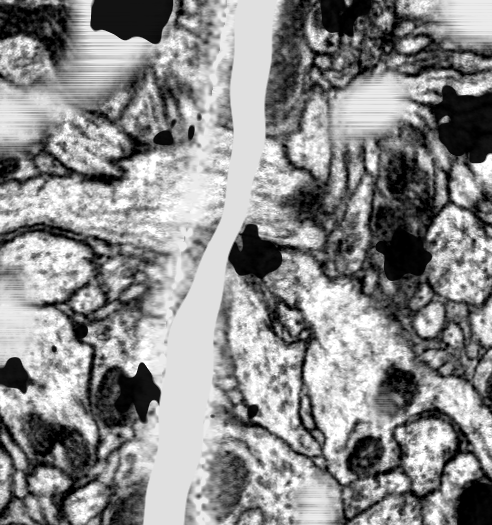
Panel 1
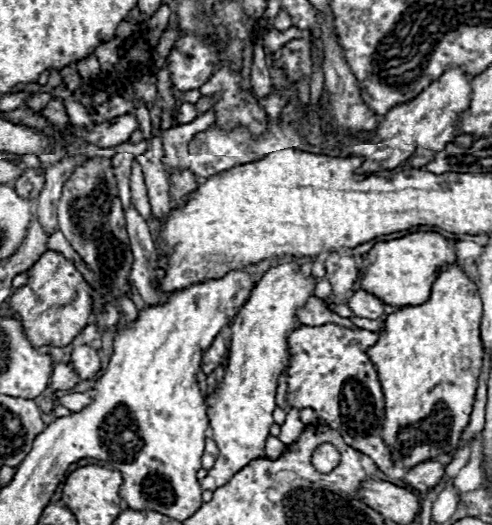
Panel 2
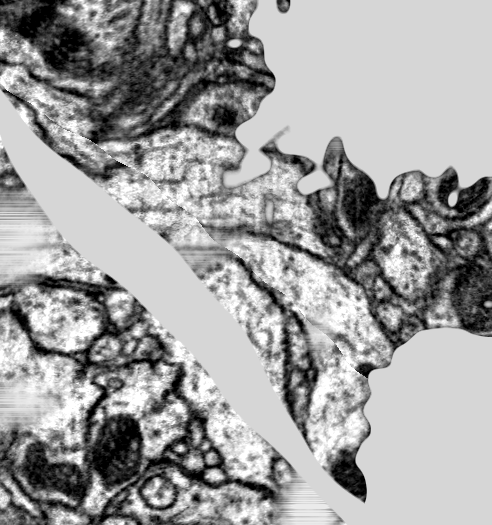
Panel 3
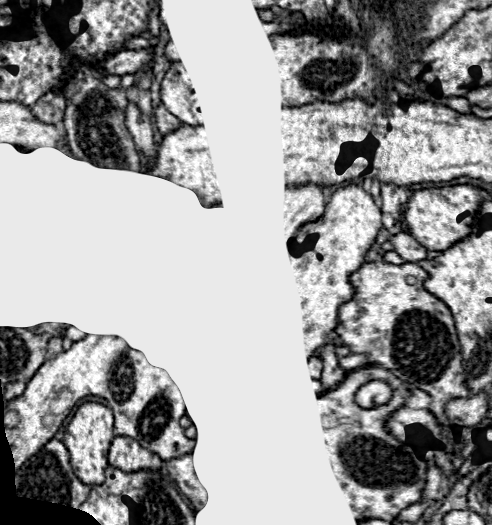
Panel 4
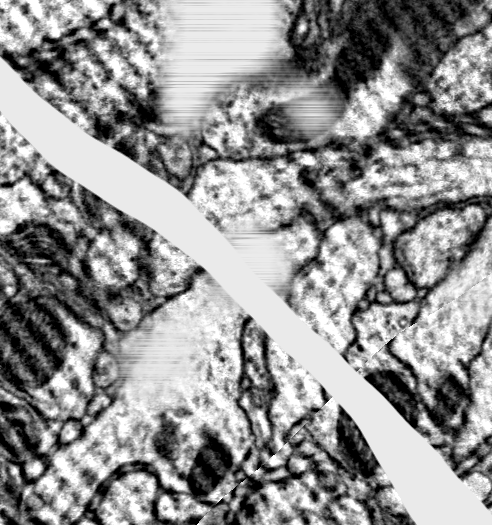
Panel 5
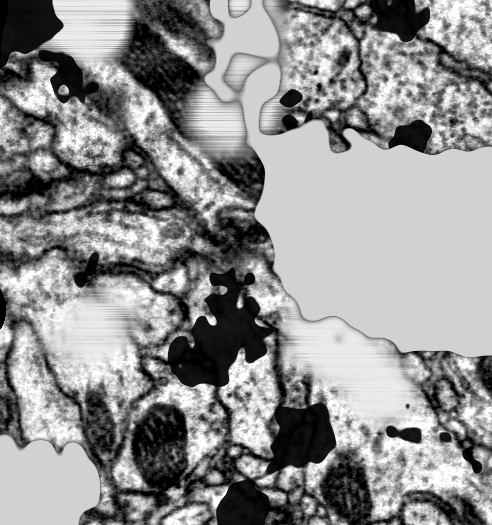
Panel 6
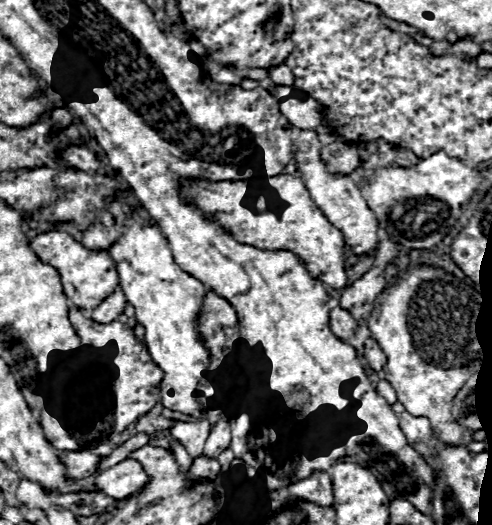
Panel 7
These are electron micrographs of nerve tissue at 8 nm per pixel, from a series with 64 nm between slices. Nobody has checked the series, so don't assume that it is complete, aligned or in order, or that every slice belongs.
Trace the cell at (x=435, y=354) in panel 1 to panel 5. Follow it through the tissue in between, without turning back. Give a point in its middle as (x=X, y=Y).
(x=99, y=403)

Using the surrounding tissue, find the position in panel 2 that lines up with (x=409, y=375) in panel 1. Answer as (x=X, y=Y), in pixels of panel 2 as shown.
(x=105, y=419)

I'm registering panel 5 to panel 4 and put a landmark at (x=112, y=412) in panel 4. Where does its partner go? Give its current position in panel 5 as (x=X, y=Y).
(x=155, y=475)

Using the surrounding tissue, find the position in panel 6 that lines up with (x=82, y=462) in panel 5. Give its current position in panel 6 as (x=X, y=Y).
(x=470, y=482)

